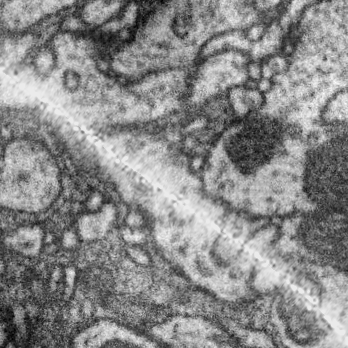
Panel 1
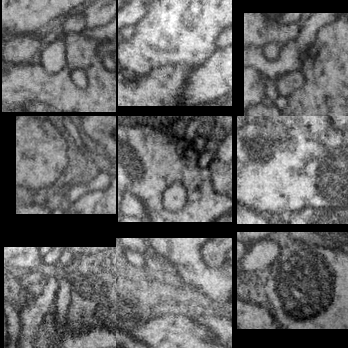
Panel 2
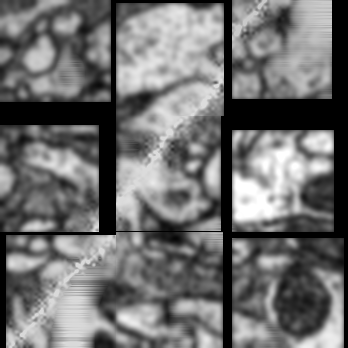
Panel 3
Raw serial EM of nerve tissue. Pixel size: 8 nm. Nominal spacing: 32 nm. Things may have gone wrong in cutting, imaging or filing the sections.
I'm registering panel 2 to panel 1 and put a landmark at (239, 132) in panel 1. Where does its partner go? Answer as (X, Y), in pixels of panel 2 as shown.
(250, 129)

